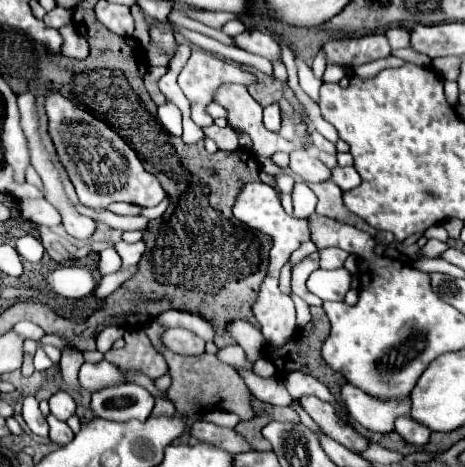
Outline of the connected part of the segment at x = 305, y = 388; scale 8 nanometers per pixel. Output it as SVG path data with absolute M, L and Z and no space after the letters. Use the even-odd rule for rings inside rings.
M290 373L290 375L284 379L284 385L288 387L288 393L290 393L294 399L300 399L302 395L316 395L318 399L328 401L328 403L334 405L334 395L328 391L328 387L322 385L318 379L310 377L310 375ZM294 375L300 375L300 377L294 377Z

